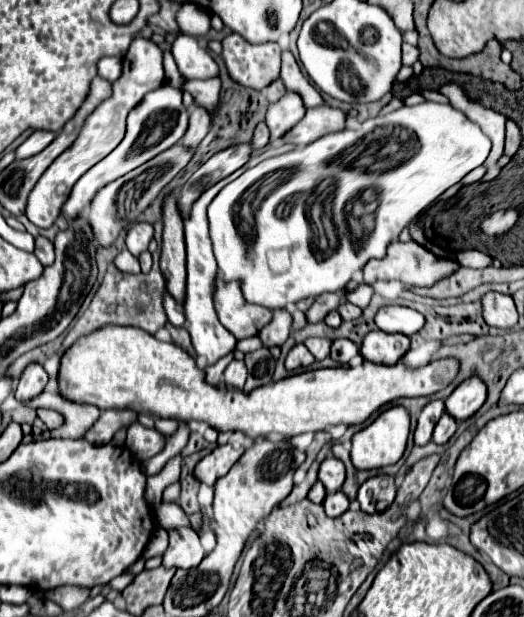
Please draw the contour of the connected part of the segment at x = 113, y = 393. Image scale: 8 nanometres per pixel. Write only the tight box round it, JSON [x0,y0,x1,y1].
[58,326,460,438]

